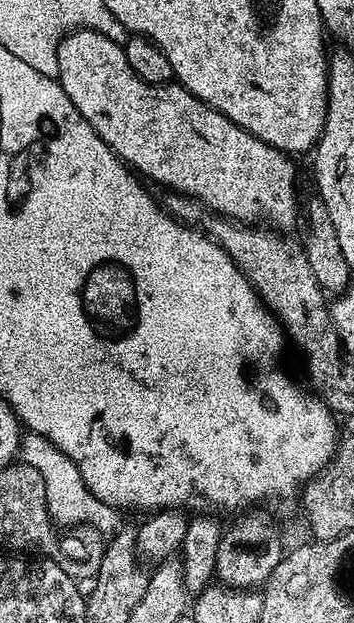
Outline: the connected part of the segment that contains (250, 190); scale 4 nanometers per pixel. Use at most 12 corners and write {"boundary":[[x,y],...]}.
{"boundary":[[74,30],[57,78],[138,175],[238,224],[299,222],[296,161],[122,43]]}

